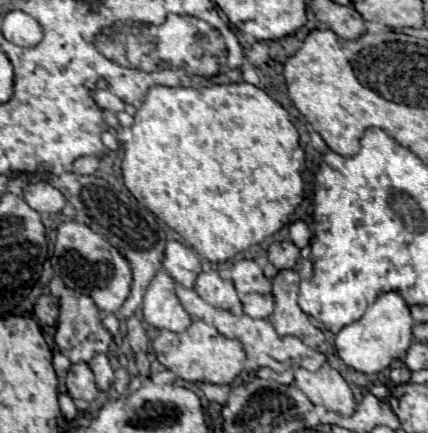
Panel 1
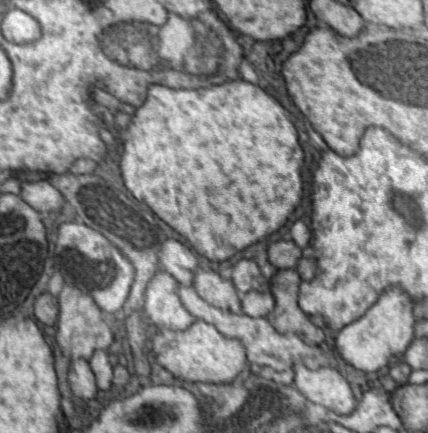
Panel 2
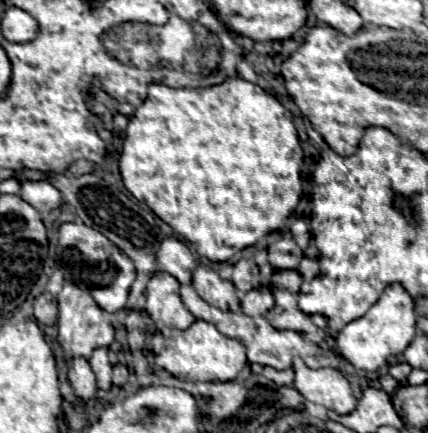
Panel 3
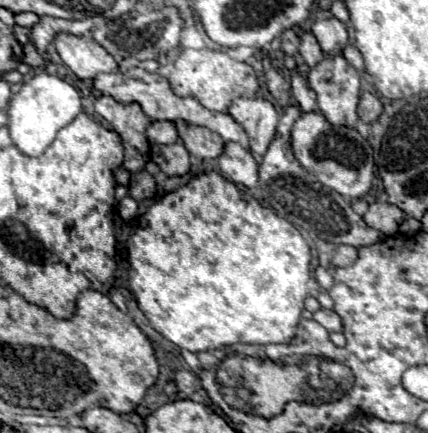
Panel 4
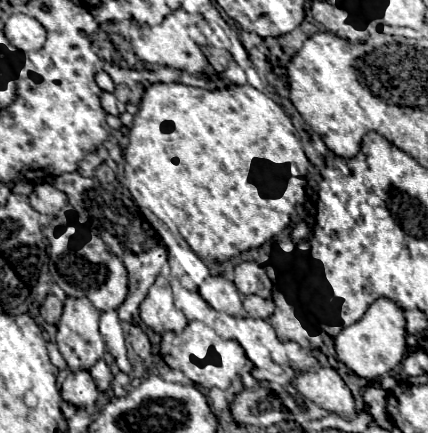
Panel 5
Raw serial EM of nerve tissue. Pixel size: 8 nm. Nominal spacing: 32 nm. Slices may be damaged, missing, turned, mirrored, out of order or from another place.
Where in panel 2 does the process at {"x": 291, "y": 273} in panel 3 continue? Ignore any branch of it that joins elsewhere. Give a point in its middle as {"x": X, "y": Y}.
{"x": 287, "y": 317}

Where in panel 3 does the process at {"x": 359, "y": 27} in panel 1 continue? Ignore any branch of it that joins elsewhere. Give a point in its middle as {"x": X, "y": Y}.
{"x": 339, "y": 14}

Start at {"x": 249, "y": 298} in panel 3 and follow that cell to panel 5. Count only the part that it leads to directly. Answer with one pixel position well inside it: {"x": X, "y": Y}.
{"x": 258, "y": 308}

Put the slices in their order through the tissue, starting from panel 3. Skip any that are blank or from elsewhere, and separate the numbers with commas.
3, 2, 1, 4, 5

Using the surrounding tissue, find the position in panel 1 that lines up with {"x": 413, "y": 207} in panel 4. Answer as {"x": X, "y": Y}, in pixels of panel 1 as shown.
{"x": 15, "y": 205}

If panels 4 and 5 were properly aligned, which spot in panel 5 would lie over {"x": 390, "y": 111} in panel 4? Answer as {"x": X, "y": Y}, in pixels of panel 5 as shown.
{"x": 28, "y": 303}

